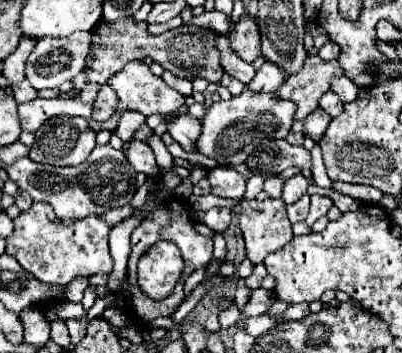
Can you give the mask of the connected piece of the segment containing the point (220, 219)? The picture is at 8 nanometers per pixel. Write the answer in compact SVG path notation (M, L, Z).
M213 207L213 209L209 209L205 213L203 223L209 229L213 229L213 231L223 233L229 227L229 223L231 223L231 209L227 209L227 207Z

